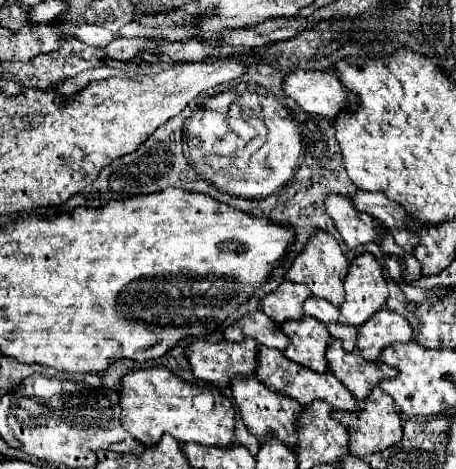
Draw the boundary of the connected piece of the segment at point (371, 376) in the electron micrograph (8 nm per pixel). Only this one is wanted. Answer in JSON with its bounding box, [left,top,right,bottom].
[326,338,396,402]

